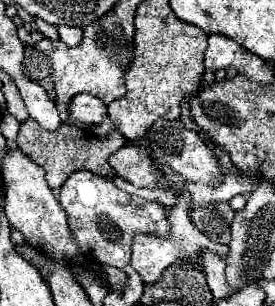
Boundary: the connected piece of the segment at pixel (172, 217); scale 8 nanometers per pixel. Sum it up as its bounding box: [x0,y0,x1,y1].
[131,183,229,283]

